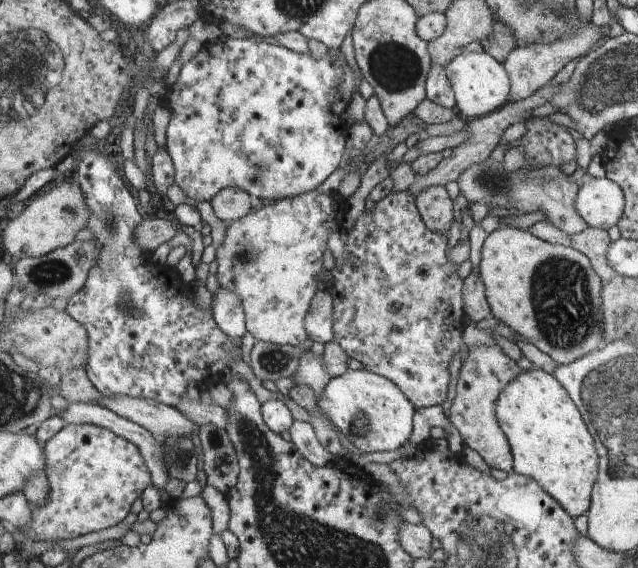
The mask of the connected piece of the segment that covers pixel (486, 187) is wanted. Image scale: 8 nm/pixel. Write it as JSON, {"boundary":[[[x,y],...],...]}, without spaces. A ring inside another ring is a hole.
{"boundary":[[[487,159],[482,163],[471,165],[462,175],[455,179],[457,186],[469,202],[482,202],[489,210],[496,211],[516,208],[525,213],[531,211],[543,211],[545,219],[552,221],[556,227],[576,235],[588,229],[586,219],[578,213],[576,209],[576,199],[578,199],[579,187],[576,181],[568,179],[565,175],[543,180],[532,178],[532,175],[520,175],[520,173],[506,172],[502,169],[502,162]],[[518,179],[518,180],[517,180]]]}

